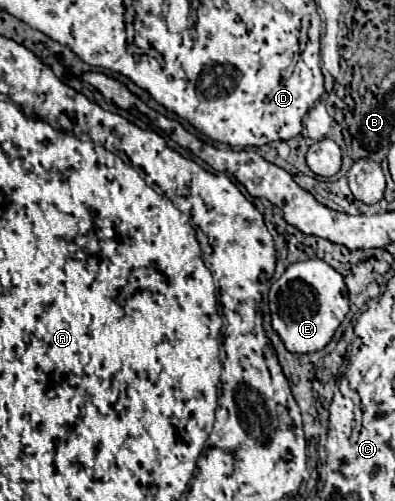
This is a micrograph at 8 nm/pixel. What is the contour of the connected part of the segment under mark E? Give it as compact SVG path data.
M309 259L291 263L269 291L271 325L291 353L323 349L349 313L349 297L343 277L325 261Z

